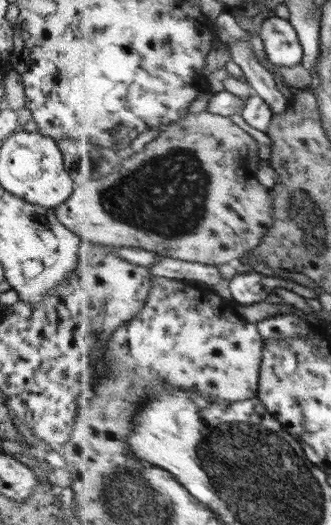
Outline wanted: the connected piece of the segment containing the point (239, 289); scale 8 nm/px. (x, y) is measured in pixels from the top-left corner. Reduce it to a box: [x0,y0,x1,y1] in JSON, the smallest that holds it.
[228,272,282,305]

